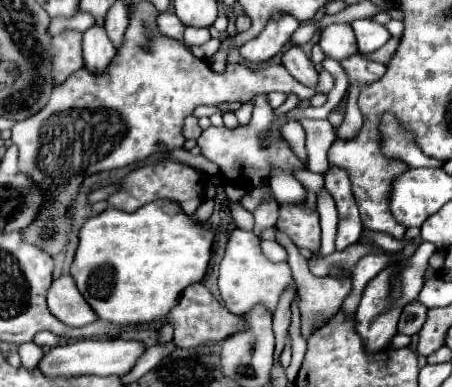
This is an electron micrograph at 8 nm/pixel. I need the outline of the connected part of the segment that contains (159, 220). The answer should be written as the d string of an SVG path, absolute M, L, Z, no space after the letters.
M150 202L132 214L108 208L102 214L88 218L80 228L80 244L70 274L82 296L100 318L116 324L144 324L158 316L166 316L178 304L182 290L206 276L212 244L214 232L206 224L200 224L196 218L186 216L176 202Z

